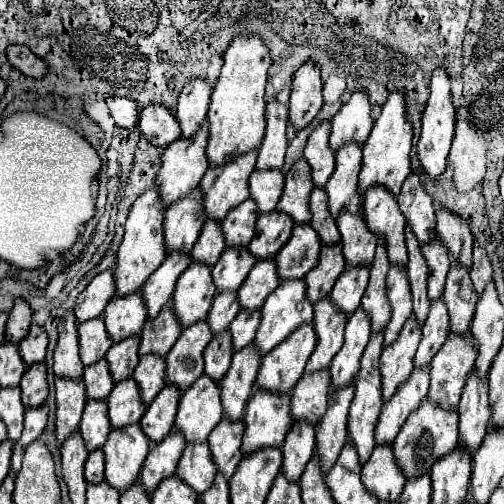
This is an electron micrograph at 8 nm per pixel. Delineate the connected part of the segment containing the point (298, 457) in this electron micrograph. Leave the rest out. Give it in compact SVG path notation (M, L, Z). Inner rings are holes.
M305 421L293 423L281 451L283 451L281 473L283 477L287 477L287 481L297 483L315 451L315 427Z

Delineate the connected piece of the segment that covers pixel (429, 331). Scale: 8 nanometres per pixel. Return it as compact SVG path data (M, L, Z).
M441 299L433 301L431 311L427 315L427 321L423 325L421 343L419 343L417 353L415 353L415 367L417 369L429 367L431 359L435 357L435 353L441 349L441 345L447 339L447 325L449 325L449 317L447 317L445 303Z

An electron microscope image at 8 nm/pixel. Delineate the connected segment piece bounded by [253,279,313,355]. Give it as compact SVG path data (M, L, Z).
M283 281L263 303L261 307L261 323L255 335L255 347L261 355L267 355L271 349L275 349L281 341L287 339L295 329L299 329L305 323L313 321L313 305L305 297L305 281Z

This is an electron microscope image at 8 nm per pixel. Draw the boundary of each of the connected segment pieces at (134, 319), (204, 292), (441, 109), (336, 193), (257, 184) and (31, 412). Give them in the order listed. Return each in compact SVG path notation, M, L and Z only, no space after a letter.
M139 291L127 297L111 299L103 311L105 329L113 343L119 343L131 335L139 335L145 319L147 319L147 311L143 307Z
M193 263L177 279L173 293L173 311L181 327L191 327L203 321L211 309L215 297L215 285L211 279L211 267Z
M437 67L431 77L431 95L427 99L423 119L421 119L421 137L417 143L417 157L423 167L423 171L431 177L437 179L445 167L447 167L447 153L453 141L453 129L455 129L455 107L451 103L451 89L449 89L449 77L443 67Z
M343 145L337 151L335 171L329 177L323 191L329 199L331 217L339 217L345 209L349 213L359 213L359 193L357 193L357 175L361 169L361 147L359 145Z
M253 171L249 177L249 197L257 205L257 213L271 213L283 193L285 177L281 171Z
M41 405L41 407L37 407L37 409L27 409L21 439L15 443L13 455L11 455L11 469L13 469L15 473L21 469L23 449L25 449L29 443L33 443L37 437L41 437L45 425L47 425L47 405Z

